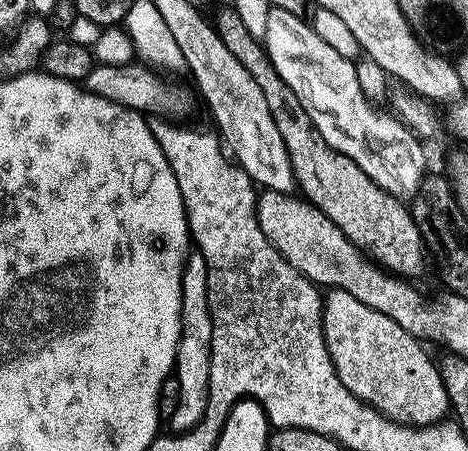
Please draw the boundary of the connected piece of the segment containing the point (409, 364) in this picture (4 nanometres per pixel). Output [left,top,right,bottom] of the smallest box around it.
[321,290,450,427]

